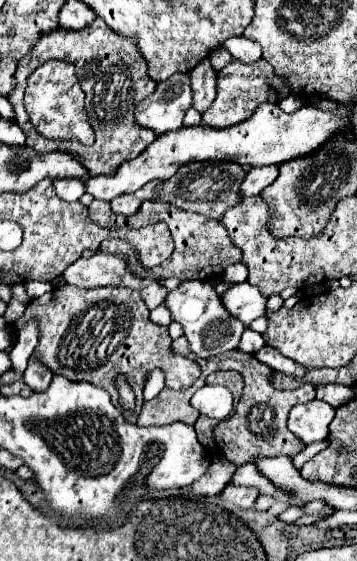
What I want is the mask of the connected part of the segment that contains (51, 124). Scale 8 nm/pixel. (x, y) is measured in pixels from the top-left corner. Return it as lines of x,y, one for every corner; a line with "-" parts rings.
50,60
50,62
38,66
28,78
24,106
26,106
26,112
32,120
32,126
42,136
46,136
50,140
78,138
86,146
94,144
94,130
92,130
88,116
86,116
86,110
84,110
84,92
78,84
72,62

